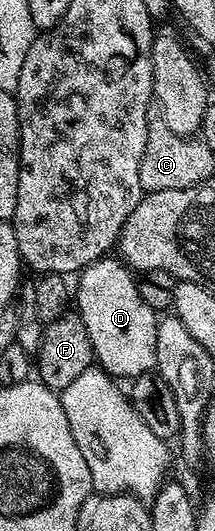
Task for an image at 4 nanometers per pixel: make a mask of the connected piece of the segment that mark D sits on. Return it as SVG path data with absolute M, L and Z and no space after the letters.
M120 258L96 259L75 283L75 311L91 337L96 362L114 377L136 377L157 366L158 312L143 301L134 272Z

